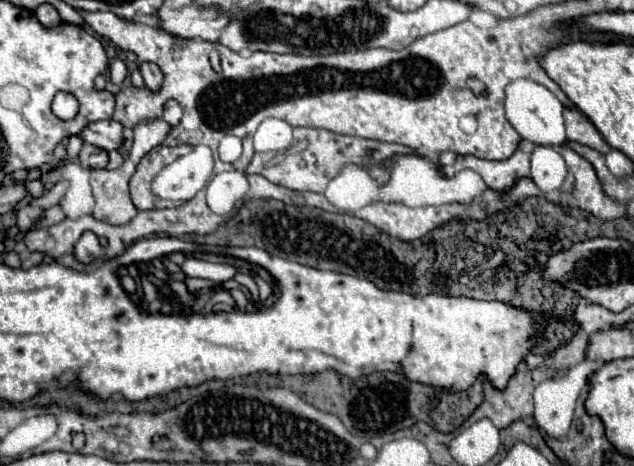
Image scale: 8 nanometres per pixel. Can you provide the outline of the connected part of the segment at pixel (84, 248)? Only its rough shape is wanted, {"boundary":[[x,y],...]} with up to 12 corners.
{"boundary":[[84,232],[74,248],[76,260],[90,264],[102,254],[96,234]]}

